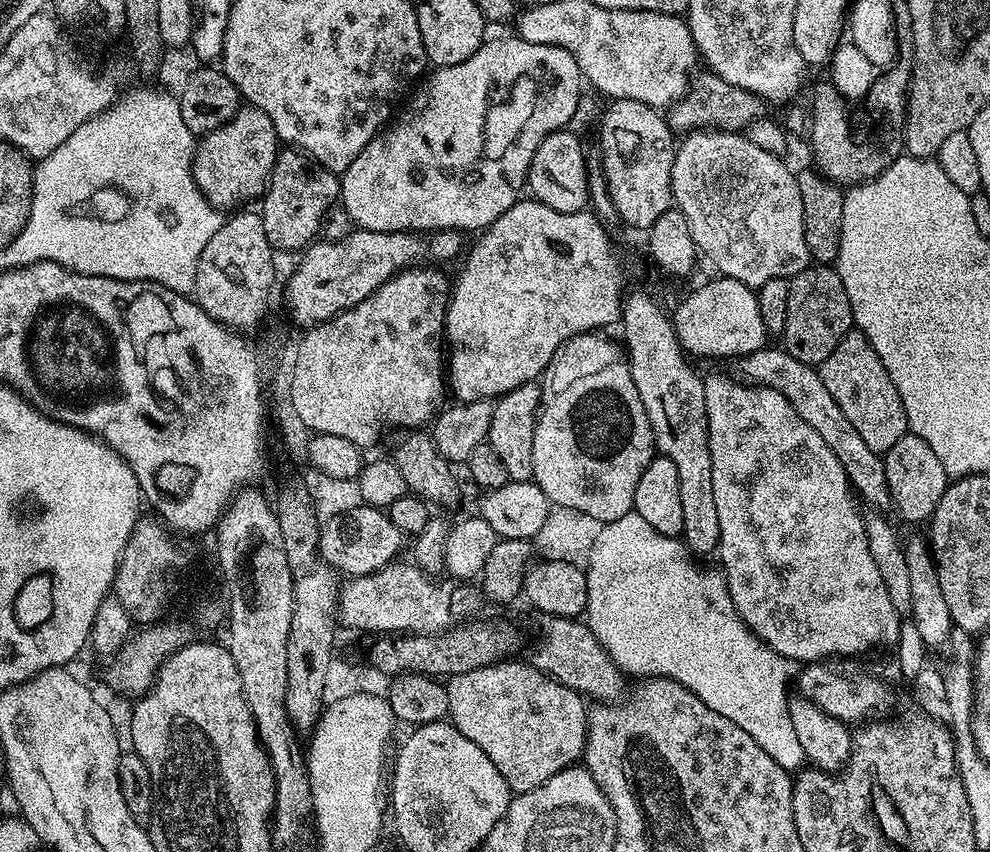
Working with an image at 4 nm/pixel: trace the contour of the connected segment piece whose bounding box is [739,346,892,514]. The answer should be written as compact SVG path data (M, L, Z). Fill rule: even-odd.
M765 346L754 350L748 357L741 359L739 364L740 372L744 375L741 377L745 381L778 390L782 398L786 398L786 402L790 402L790 406L798 410L798 418L814 426L814 431L821 436L822 442L826 442L826 446L834 450L838 462L842 462L842 470L846 470L848 483L852 485L855 495L865 505L868 503L869 509L884 514L892 508L890 486L886 486L883 455L866 446L866 441L858 435L858 430L854 430L850 418L842 414L838 402L834 402L830 390L826 390L819 371L813 365L798 362L798 358L790 358L790 354L780 346Z

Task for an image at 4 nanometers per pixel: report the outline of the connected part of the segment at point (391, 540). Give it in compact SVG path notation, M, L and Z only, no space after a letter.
M361 506L346 510L340 516L332 516L320 524L320 557L330 567L335 568L337 573L348 578L365 576L371 572L382 570L387 564L393 563L399 557L396 555L399 554L400 547L404 543L406 543L404 533L398 530L398 526L394 526L394 522L390 522L387 511L381 510L379 507Z

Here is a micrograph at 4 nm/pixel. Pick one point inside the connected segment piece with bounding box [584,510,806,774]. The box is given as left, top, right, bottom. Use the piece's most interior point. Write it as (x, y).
(656, 613)

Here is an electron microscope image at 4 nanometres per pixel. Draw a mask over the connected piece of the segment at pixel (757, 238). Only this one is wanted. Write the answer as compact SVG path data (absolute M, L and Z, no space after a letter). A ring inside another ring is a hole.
M701 130L689 132L679 141L672 163L672 199L686 218L686 226L690 226L690 238L694 238L699 255L708 256L720 276L734 278L753 290L770 282L770 278L788 280L810 266L797 173L784 162L770 150L754 146L740 132Z

